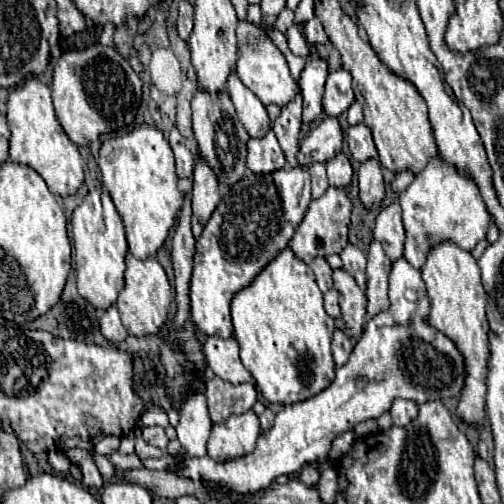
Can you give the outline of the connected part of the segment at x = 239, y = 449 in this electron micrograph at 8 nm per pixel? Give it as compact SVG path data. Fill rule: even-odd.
M252 410L244 414L234 414L228 420L214 424L208 440L208 456L214 456L214 460L244 456L246 452L254 450L260 430L260 420Z

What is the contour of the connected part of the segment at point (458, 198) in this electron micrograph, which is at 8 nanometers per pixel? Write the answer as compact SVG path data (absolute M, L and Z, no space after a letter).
M440 154L434 156L428 166L416 174L414 182L400 194L400 206L406 228L404 258L414 268L422 268L428 248L442 240L450 240L462 250L472 250L476 242L486 236L490 224L490 214L480 196L478 184L468 172L448 164Z

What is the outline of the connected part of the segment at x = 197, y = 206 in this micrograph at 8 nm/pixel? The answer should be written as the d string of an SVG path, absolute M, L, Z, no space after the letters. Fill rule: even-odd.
M198 160L194 168L194 188L192 188L192 234L194 238L200 236L206 222L210 220L220 196L218 196L218 182L214 172L206 168L204 160Z

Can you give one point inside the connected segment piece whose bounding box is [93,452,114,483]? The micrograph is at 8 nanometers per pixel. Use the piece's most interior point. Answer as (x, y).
(105, 467)

